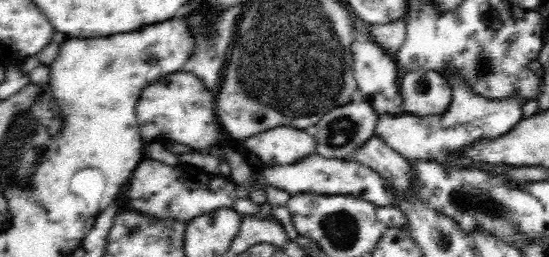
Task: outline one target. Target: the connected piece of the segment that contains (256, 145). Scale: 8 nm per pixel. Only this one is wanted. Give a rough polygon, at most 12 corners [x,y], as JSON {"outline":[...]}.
{"outline":[[275,127],[243,141],[262,167],[316,153],[308,131]]}

